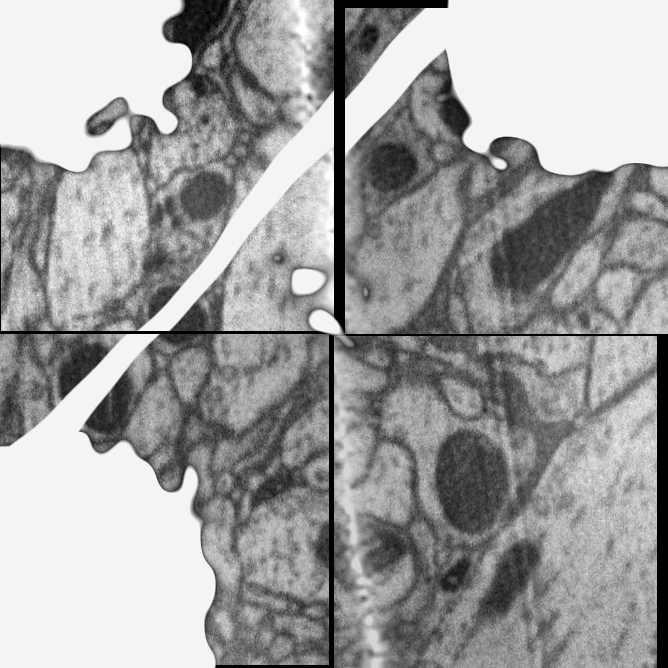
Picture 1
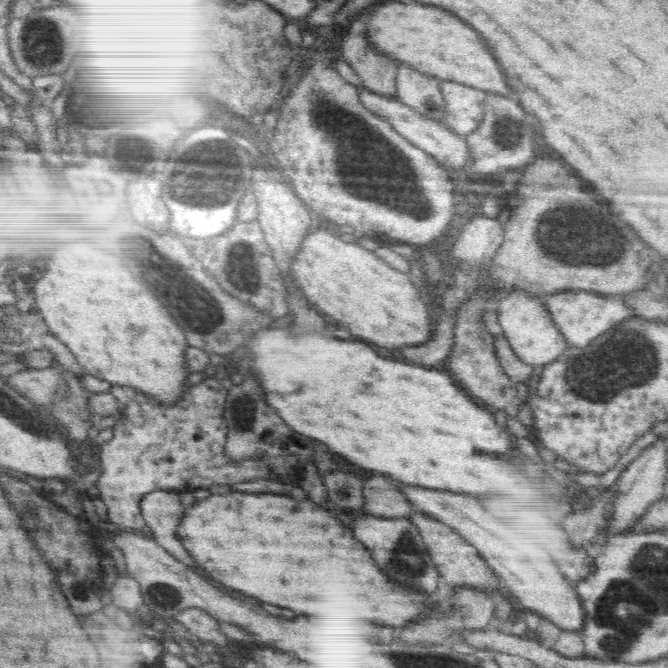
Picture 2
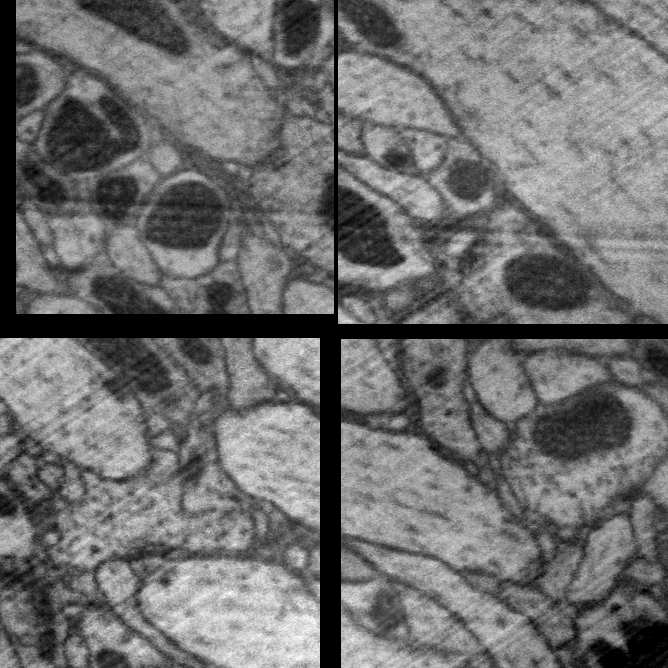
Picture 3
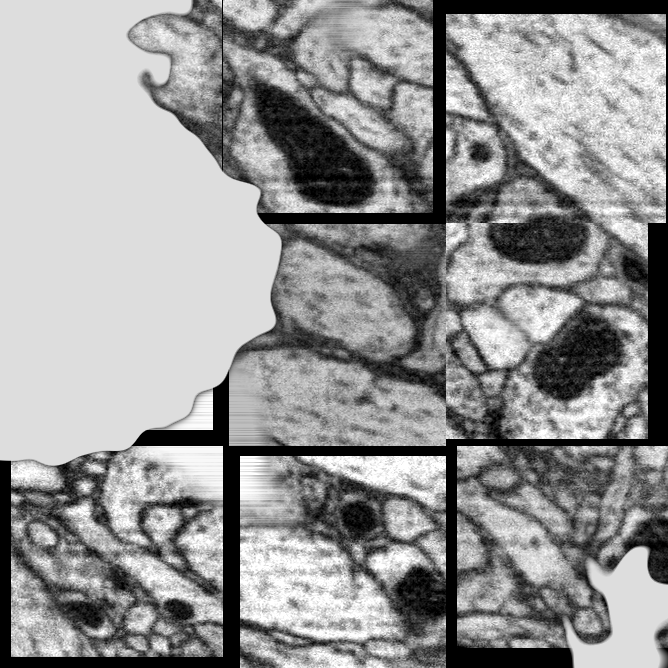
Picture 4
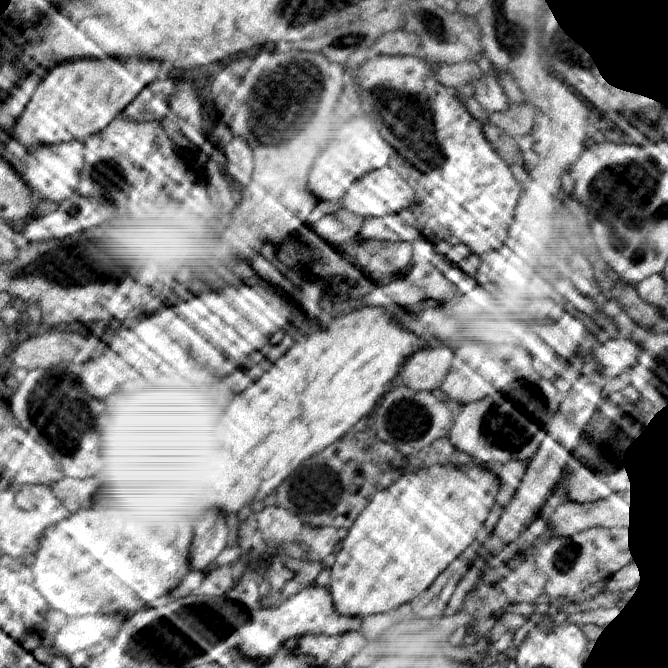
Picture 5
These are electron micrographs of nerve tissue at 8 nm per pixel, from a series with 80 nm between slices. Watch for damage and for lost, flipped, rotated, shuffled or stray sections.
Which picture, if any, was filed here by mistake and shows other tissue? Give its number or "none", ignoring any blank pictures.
none

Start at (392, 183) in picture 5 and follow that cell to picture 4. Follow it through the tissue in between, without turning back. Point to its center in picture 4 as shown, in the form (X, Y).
(501, 344)

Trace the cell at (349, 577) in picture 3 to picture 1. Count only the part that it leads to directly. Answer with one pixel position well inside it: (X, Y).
(186, 370)

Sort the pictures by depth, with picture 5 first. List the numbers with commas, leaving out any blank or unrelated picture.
5, 1, 4, 2, 3

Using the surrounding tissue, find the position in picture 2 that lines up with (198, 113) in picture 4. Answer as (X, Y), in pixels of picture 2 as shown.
(230, 94)

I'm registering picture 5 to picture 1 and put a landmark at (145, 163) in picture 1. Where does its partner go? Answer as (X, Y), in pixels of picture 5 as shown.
(336, 550)

